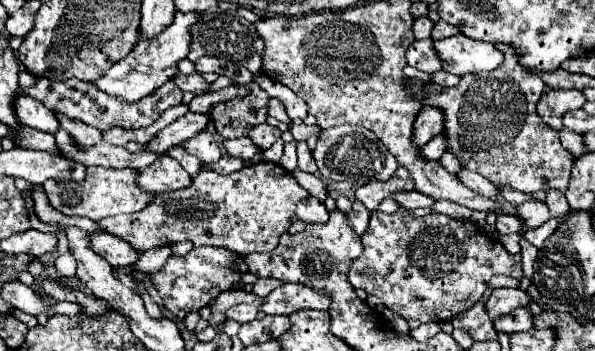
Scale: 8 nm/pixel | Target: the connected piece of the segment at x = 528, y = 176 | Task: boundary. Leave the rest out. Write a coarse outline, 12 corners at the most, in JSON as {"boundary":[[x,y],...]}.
{"boundary":[[519,65],[423,99],[465,169],[523,193],[569,187],[573,157]]}

